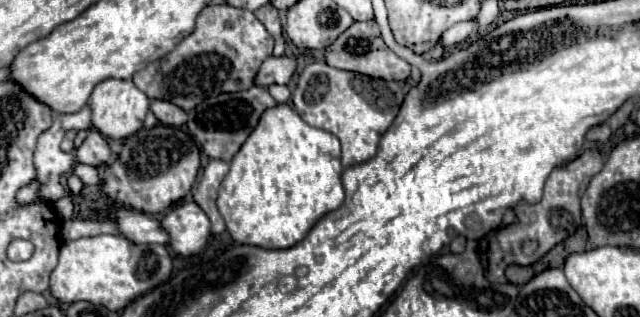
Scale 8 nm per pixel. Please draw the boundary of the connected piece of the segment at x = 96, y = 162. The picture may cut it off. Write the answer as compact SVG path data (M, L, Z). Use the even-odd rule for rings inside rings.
M89 130L85 142L75 150L75 158L81 164L103 168L111 158L111 148L97 130Z

